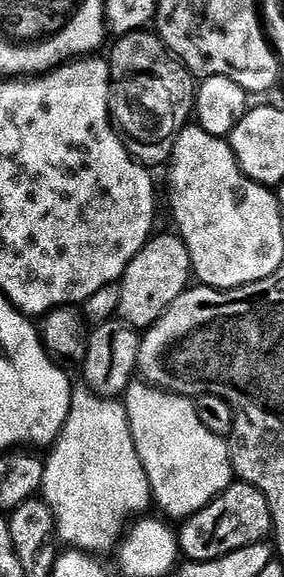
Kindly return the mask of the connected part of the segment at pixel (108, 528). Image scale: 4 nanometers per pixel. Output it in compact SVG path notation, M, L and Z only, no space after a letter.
M86 387L74 388L65 427L50 453L44 462L41 497L53 511L58 540L62 544L65 542L68 548L92 555L104 555L109 550L112 552L130 521L146 514L153 505L151 484L133 443L126 406L120 400L97 396Z

